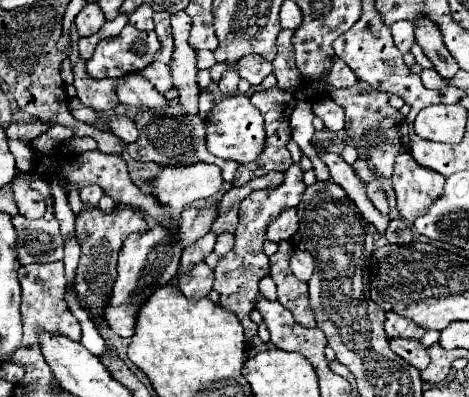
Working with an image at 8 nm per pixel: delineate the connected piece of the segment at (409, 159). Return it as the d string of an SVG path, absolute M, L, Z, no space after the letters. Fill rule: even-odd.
M401 154L395 160L391 182L397 194L397 210L403 220L413 224L413 220L423 216L433 200L441 196L445 178L435 170L419 166L411 154Z

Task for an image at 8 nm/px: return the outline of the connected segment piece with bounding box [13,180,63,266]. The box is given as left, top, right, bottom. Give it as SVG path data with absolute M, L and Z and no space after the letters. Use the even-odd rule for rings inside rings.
M31 182L33 188L45 196L47 212L39 220L29 220L21 214L13 216L13 226L17 230L17 256L19 264L45 264L63 260L63 236L59 232L59 222L53 214L53 202L49 200L47 182Z

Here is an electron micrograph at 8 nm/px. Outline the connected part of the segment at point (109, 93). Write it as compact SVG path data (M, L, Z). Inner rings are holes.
M81 56L73 66L73 74L75 74L73 86L77 88L77 98L81 100L81 104L93 108L95 112L113 110L113 108L119 106L119 98L117 98L117 92L115 92L119 78L95 80L93 76L87 74L85 60Z

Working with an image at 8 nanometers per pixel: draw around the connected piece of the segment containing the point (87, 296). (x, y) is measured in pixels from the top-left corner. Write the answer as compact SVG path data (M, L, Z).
M87 204L83 206L83 210L77 214L77 238L81 244L81 260L79 260L79 268L77 268L77 276L75 276L75 290L77 294L85 300L87 310L91 312L91 316L101 318L103 306L107 304L109 292L113 288L117 270L117 254L125 242L125 238L133 232L147 232L149 226L147 222L131 208L123 206L123 208L113 208L111 212L103 212L99 208L87 208Z

